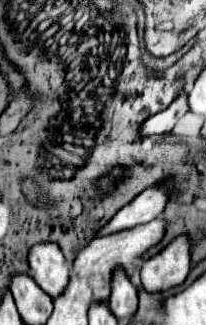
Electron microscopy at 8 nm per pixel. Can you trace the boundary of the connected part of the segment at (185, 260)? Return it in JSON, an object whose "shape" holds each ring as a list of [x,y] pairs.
{"shape":[[[188,237],[174,239],[162,253],[148,259],[140,271],[142,287],[148,293],[162,293],[178,287],[190,273],[190,243]]]}

